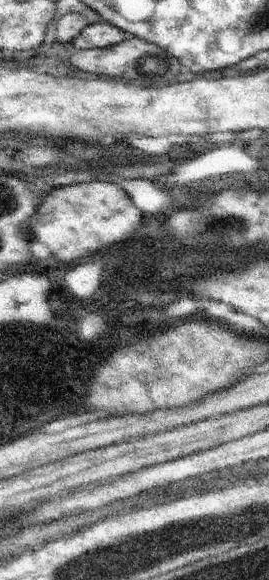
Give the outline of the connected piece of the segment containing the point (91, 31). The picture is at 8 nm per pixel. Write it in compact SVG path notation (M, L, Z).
M105 22L88 25L73 40L73 45L77 51L111 47L123 41L122 32L118 27Z

